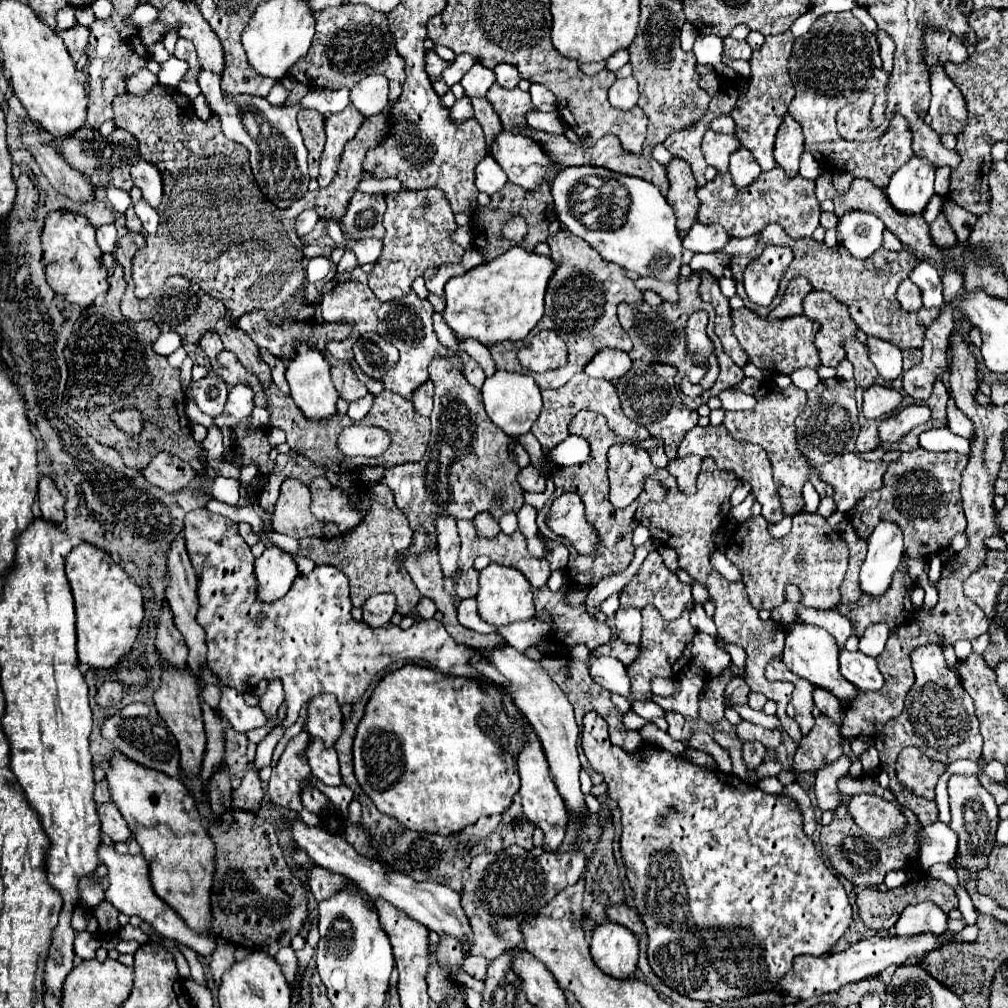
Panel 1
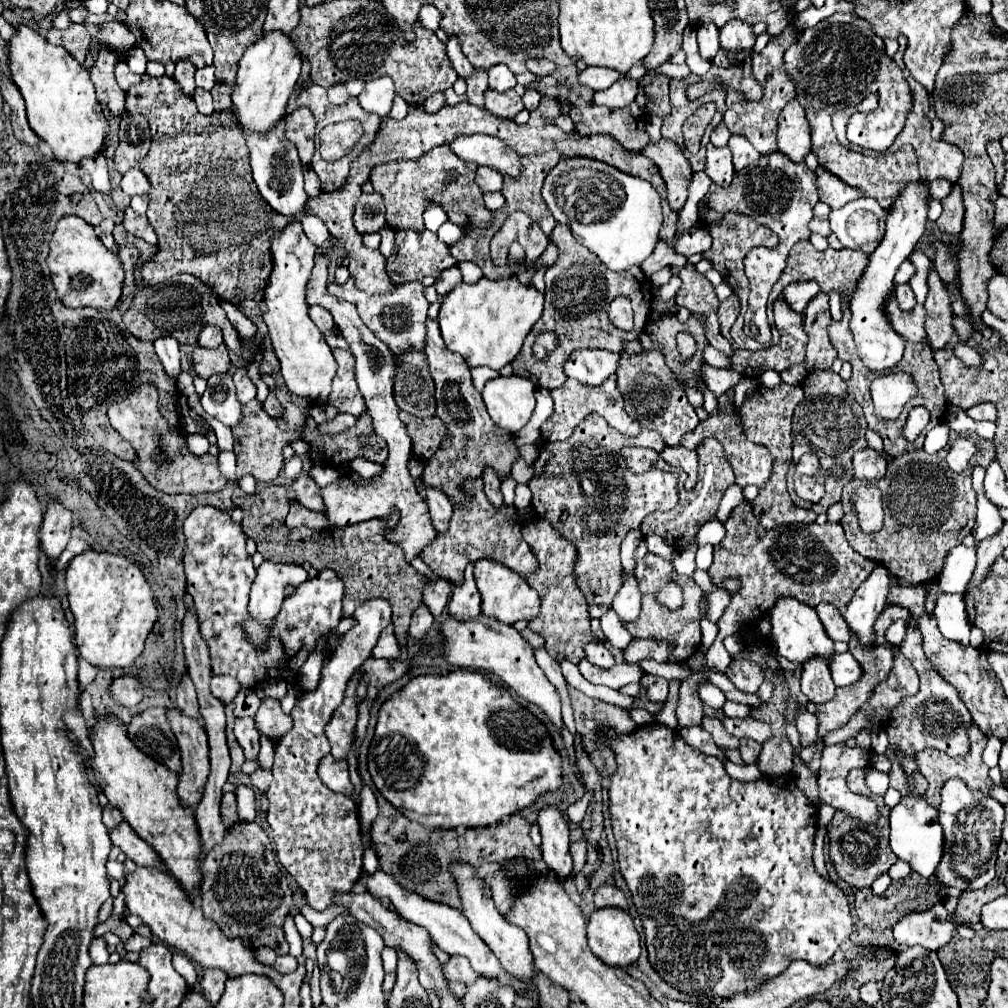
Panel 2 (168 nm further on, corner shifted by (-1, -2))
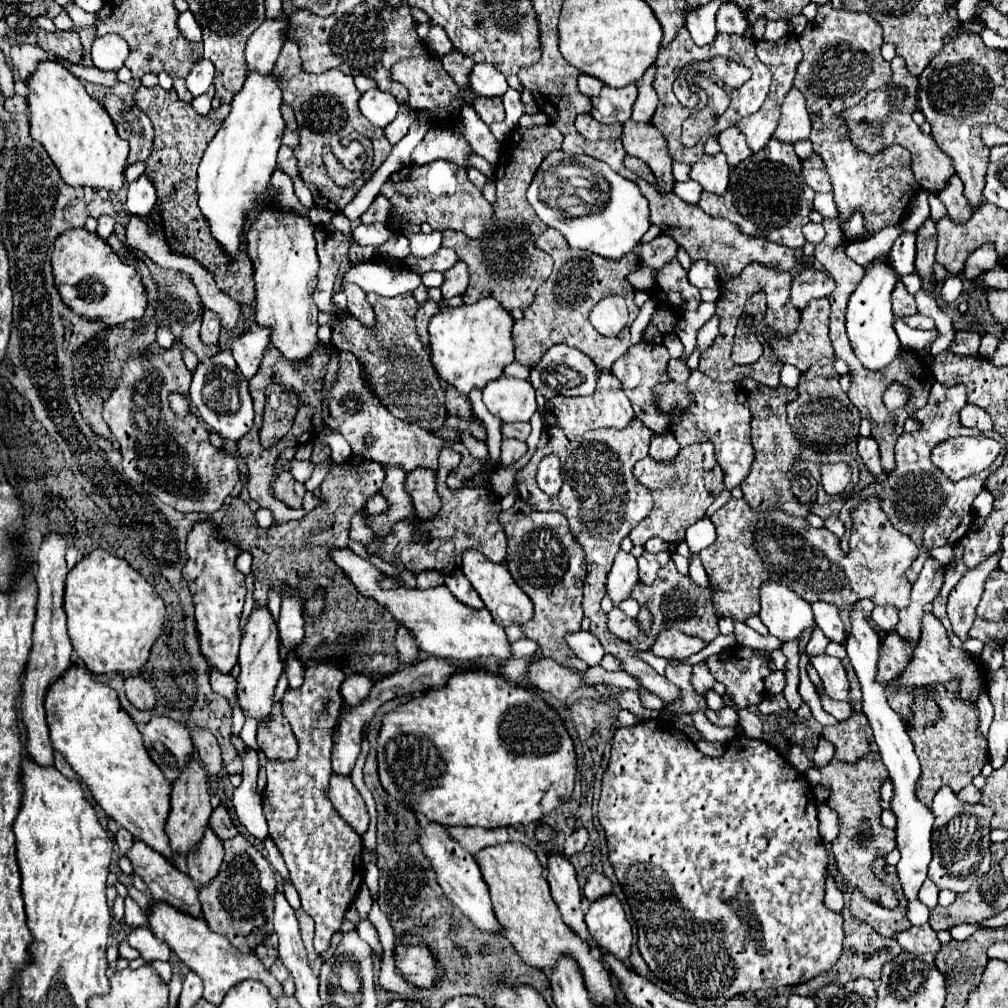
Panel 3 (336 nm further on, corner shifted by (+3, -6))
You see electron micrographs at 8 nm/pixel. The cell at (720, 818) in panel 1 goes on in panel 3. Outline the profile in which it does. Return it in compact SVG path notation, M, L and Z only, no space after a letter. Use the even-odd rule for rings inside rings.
M640 721L634 727L616 729L612 739L612 755L608 769L602 779L602 795L598 803L598 821L606 831L610 863L618 875L618 883L628 899L632 917L638 927L638 949L650 971L668 987L684 993L690 999L726 1001L734 995L756 991L756 989L776 989L784 985L800 985L812 977L828 971L842 953L844 927L842 915L830 911L824 905L824 875L828 867L828 857L824 843L818 835L818 811L814 803L814 793L804 775L790 767L790 763L778 755L776 749L768 747L764 741L746 739L738 735L734 743L726 745L726 753L720 759L704 757L688 735L680 733L668 721Z

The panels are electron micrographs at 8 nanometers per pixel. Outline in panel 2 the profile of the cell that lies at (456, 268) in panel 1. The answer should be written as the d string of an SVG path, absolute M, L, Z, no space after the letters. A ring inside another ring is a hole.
M454 265L454 267L450 267L450 269L446 269L446 271L442 271L442 273L438 275L434 287L436 287L438 295L444 297L444 295L448 295L458 283L462 283L462 273L460 273L458 265Z

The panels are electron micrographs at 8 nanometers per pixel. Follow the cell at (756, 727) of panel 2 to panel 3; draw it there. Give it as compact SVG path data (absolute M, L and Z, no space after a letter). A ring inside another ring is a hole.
M724 707L722 711L714 713L706 709L706 717L716 725L716 727L738 727L738 713L732 707Z

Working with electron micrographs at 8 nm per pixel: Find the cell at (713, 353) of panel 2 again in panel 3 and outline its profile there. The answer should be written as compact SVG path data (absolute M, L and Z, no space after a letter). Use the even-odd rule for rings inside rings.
M712 317L710 321L704 323L702 329L698 329L698 337L696 337L698 345L696 345L696 349L700 353L704 353L712 345L712 341L714 341L716 335L718 335L718 317Z

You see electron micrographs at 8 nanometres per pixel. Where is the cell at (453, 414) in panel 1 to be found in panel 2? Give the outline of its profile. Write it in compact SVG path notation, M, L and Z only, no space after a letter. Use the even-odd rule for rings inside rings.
M432 317L426 319L426 355L430 359L432 377L436 381L436 415L446 421L450 439L446 439L436 455L426 461L422 483L440 487L450 497L450 501L458 503L464 497L458 487L466 477L480 477L484 467L492 467L502 479L510 473L510 465L518 457L518 449L512 441L512 435L498 429L498 425L490 419L482 395L472 385L470 369L466 367L464 359L446 351L446 345L442 343L438 331L438 323Z

